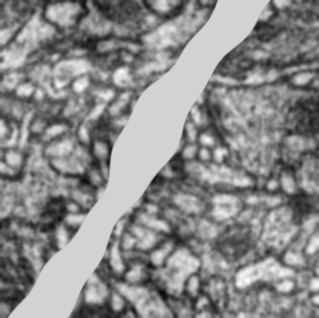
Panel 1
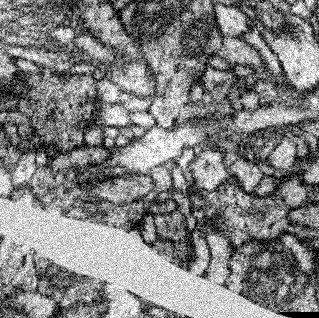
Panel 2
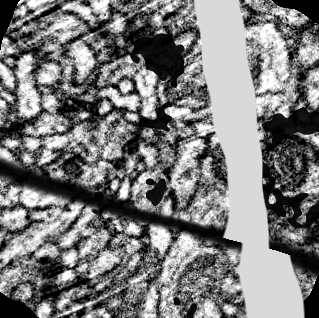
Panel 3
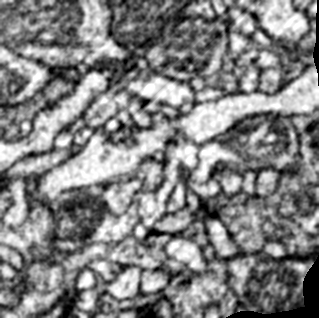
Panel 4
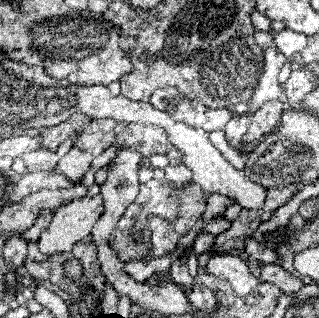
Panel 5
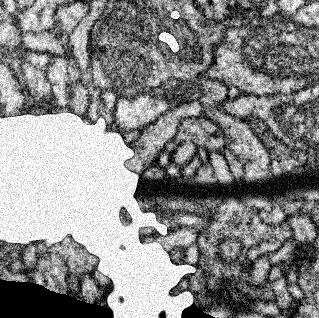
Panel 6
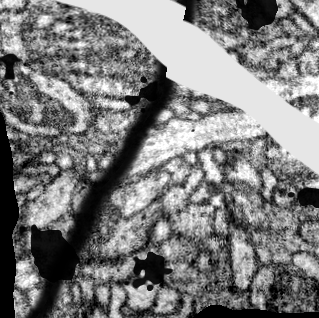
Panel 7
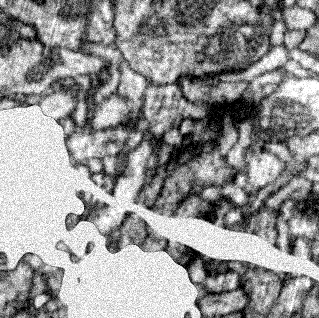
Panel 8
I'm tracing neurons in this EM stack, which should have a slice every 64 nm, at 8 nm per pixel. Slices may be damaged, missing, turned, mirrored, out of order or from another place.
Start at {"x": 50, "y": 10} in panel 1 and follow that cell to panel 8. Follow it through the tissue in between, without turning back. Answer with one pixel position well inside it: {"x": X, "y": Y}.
{"x": 299, "y": 19}

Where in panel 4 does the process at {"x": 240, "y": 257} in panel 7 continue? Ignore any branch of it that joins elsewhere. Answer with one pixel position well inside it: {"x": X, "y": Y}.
{"x": 218, "y": 236}

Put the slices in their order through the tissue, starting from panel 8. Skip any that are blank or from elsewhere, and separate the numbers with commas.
8, 3, 5, 6, 4, 7, 2, 1

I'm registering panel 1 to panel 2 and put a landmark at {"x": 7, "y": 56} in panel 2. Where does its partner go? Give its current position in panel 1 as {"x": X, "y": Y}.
{"x": 306, "y": 75}

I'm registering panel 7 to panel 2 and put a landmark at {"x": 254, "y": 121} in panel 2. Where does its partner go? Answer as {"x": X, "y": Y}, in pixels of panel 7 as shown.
{"x": 292, "y": 96}

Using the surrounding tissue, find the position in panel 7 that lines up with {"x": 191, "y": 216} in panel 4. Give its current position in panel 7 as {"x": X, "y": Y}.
{"x": 220, "y": 212}

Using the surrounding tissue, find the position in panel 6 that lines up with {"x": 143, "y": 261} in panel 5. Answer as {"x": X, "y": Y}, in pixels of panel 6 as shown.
{"x": 170, "y": 210}

